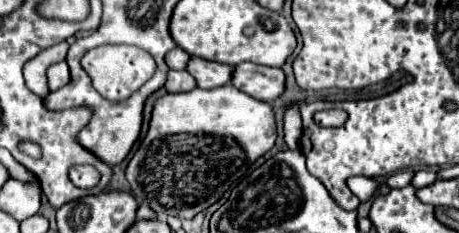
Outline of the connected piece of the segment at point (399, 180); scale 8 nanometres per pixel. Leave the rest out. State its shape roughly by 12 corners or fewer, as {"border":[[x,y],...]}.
{"border":[[395,173],[387,179],[389,189],[411,183],[413,173]]}

